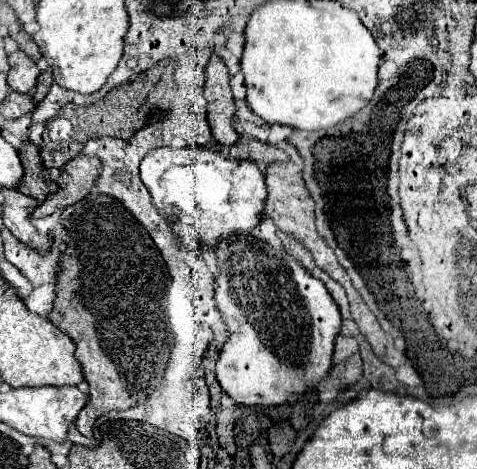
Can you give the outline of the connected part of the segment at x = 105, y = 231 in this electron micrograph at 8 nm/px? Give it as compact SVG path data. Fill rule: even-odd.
M98 196L98 198L92 198L92 200L84 200L84 202L92 202L92 204L78 204L78 212L74 214L74 220L70 220L70 246L68 250L64 252L62 256L62 270L58 274L58 282L56 282L56 304L54 304L54 312L52 316L48 316L58 328L62 328L74 342L76 342L76 358L80 360L82 368L84 368L84 378L90 386L90 396L88 396L88 402L86 406L80 410L78 418L76 418L76 428L80 434L92 438L92 426L94 422L110 412L110 410L128 410L132 406L138 404L140 398L146 398L150 392L154 392L160 384L162 384L162 378L164 378L164 370L168 366L168 360L170 360L170 352L174 348L174 338L170 336L168 328L166 328L166 292L168 292L168 284L170 284L170 274L168 274L168 266L166 262L162 260L158 248L154 246L152 238L148 236L148 232L126 212L126 208L122 208L122 204L118 204L114 198L110 196Z

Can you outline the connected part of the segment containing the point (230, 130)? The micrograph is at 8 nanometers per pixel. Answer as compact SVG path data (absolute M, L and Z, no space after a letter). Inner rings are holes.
M212 56L206 66L204 96L208 100L208 122L214 140L222 146L236 144L238 132L232 126L236 104L230 92L230 74L218 56Z

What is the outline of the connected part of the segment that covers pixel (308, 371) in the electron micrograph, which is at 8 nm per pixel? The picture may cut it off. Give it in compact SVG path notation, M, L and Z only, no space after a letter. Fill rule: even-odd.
M234 236L216 248L220 276L216 278L216 302L228 326L230 338L216 362L216 380L222 390L242 406L282 406L290 394L304 394L314 388L332 368L334 340L340 332L342 316L320 280L308 274L288 252L272 248L268 242L250 242Z

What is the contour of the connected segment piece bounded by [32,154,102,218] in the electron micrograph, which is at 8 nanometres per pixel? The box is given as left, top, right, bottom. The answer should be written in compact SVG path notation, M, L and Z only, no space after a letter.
M78 154L74 160L70 160L58 178L58 192L50 194L32 214L32 218L44 218L54 214L58 208L72 206L86 198L96 184L98 176L102 172L102 162L98 156L84 156Z

